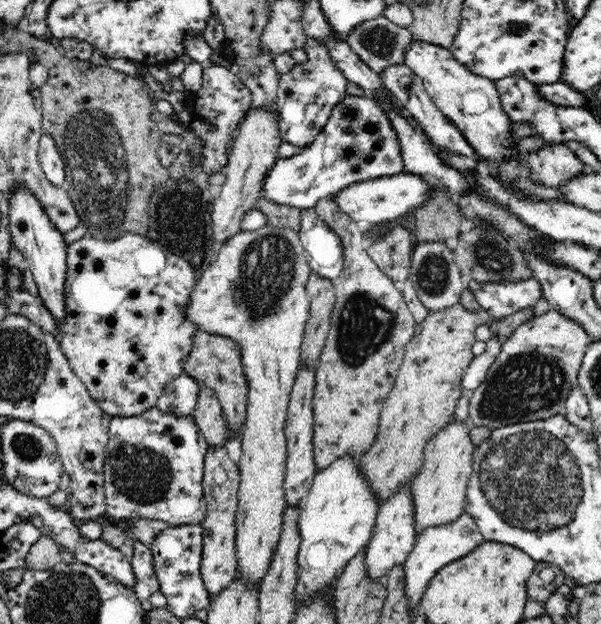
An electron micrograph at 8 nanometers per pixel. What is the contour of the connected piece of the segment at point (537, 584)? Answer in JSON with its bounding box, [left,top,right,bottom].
[525,561,565,603]

